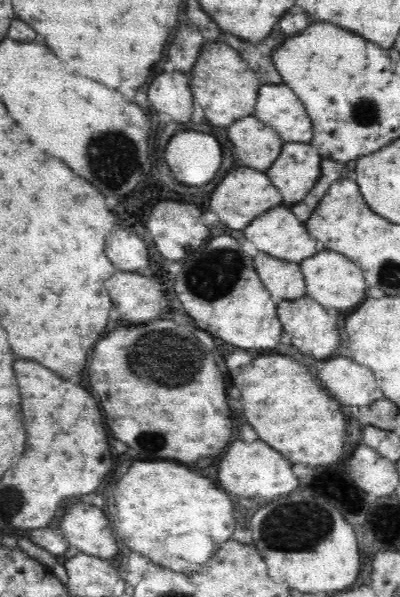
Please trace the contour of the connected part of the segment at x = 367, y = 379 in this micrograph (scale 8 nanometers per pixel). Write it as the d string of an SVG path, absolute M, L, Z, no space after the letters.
M330 357L316 371L318 381L341 405L367 406L383 397L373 371L347 357Z

